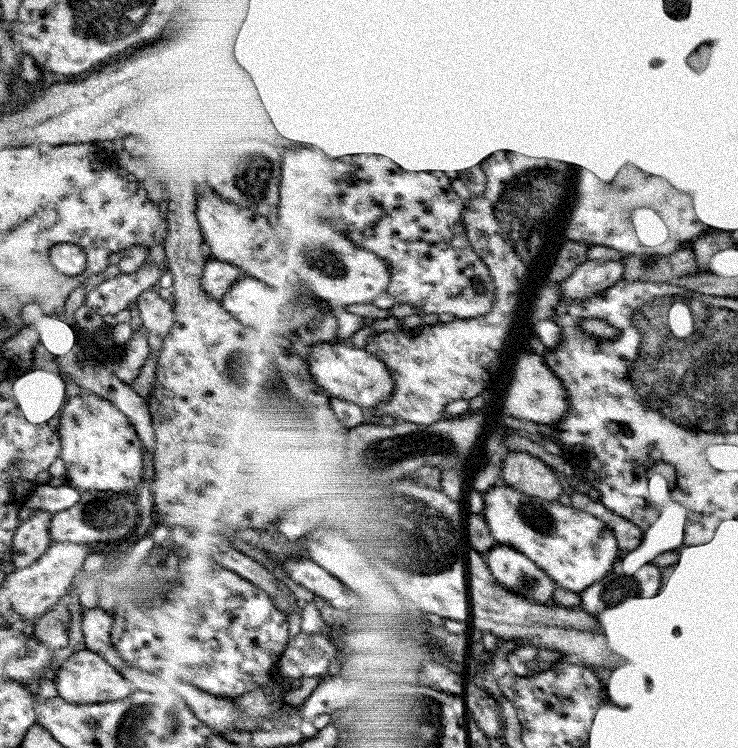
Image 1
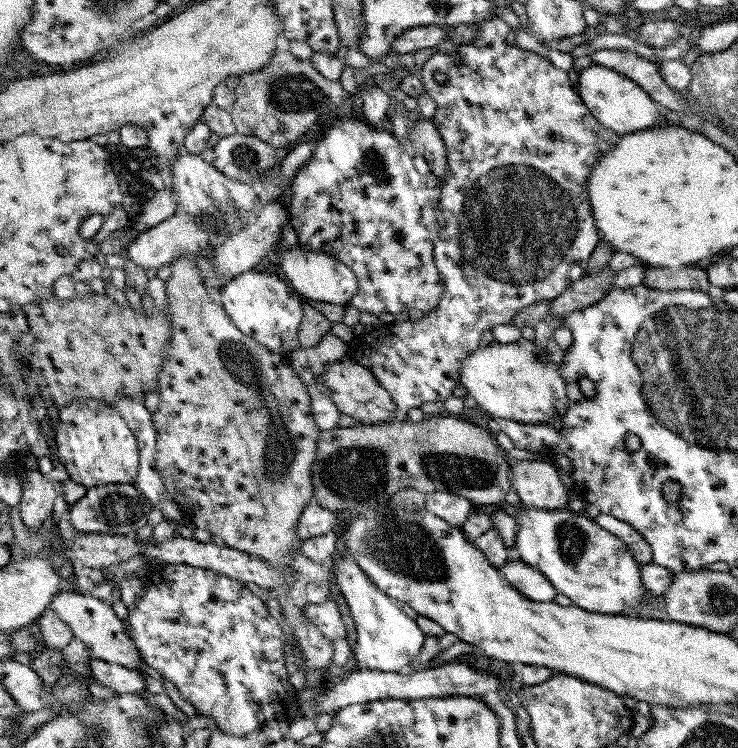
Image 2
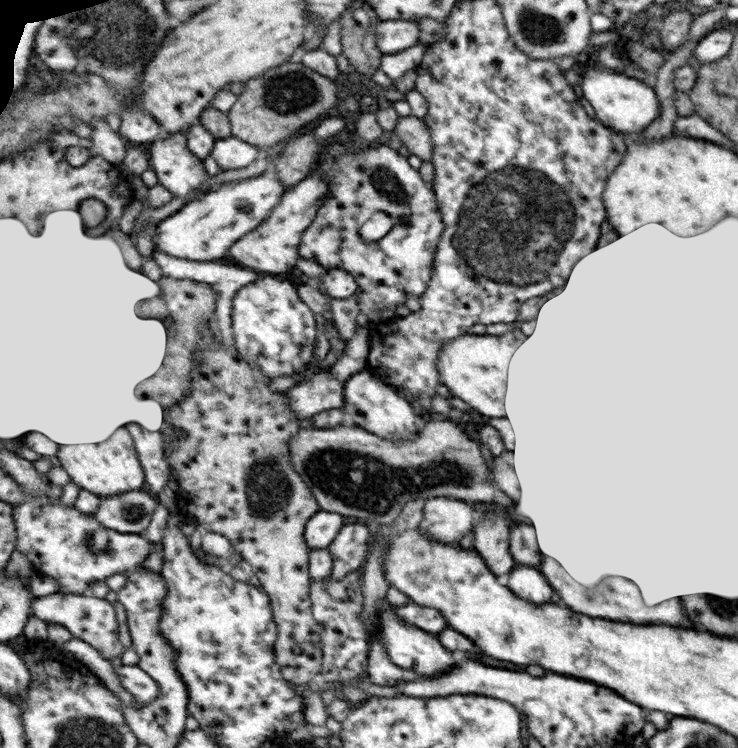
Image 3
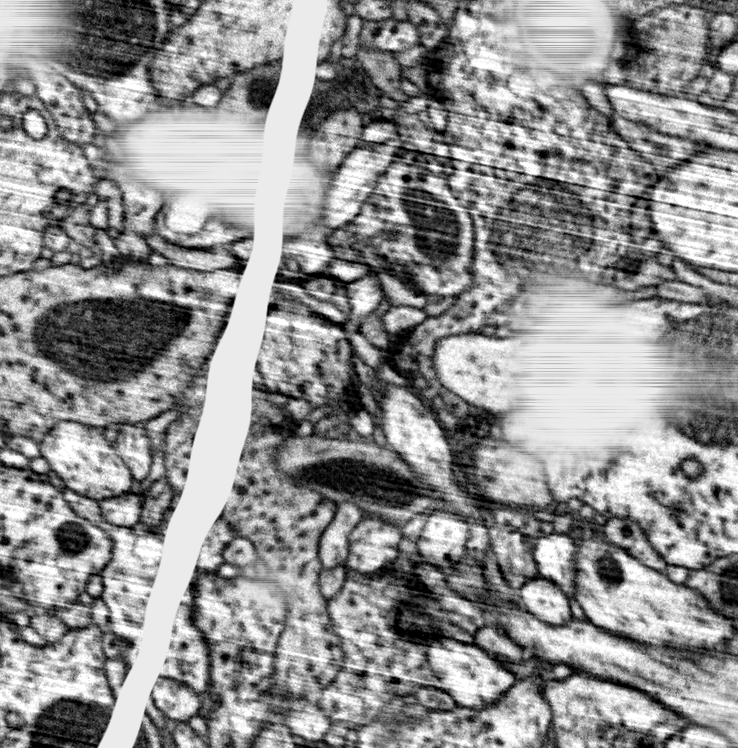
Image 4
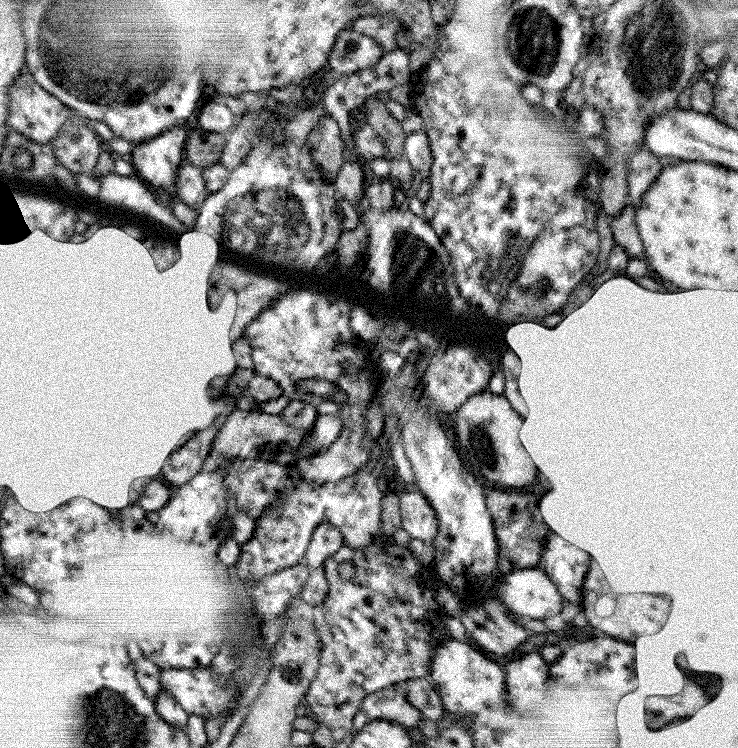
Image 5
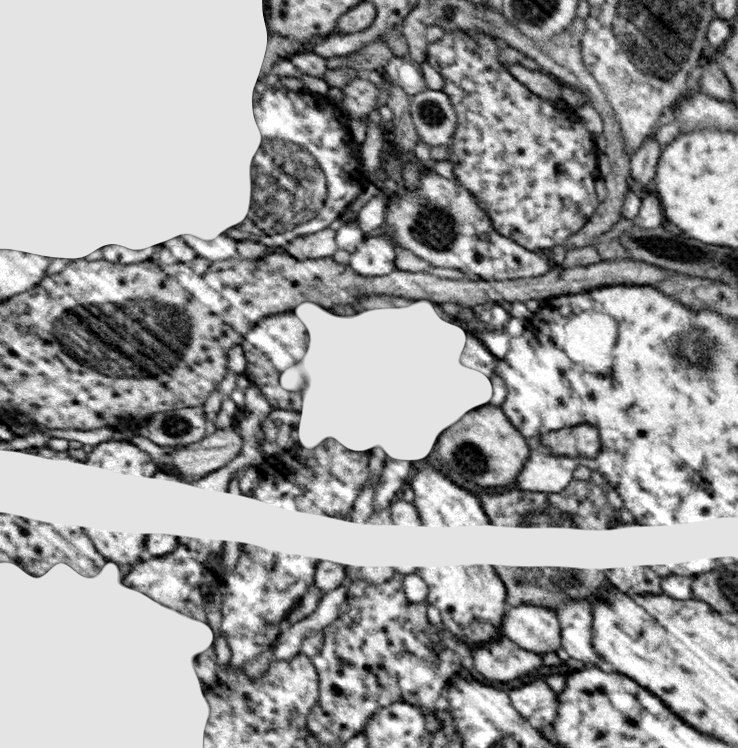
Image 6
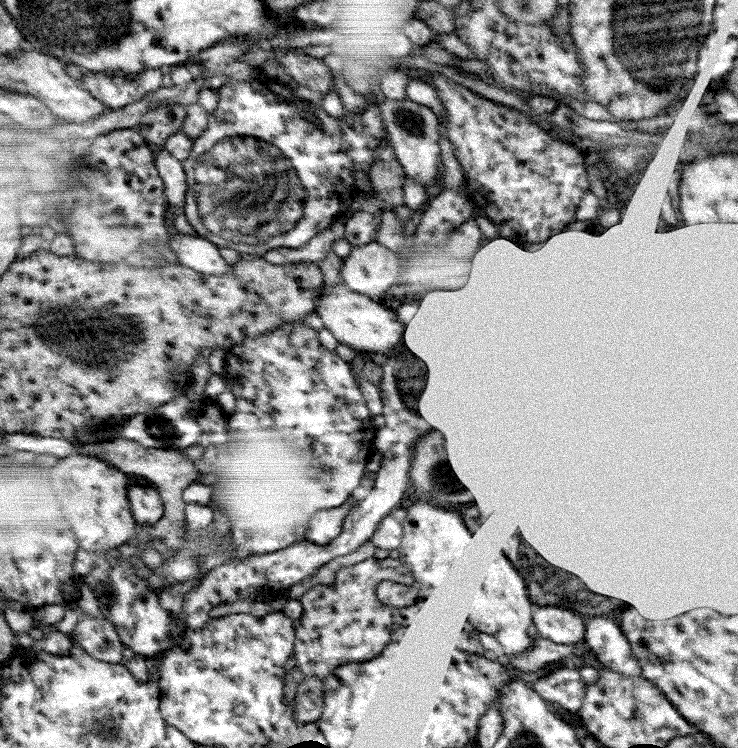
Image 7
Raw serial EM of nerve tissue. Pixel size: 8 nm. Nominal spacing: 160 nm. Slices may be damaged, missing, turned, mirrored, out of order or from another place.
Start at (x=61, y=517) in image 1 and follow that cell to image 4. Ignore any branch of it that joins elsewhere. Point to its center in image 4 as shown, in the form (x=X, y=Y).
(x=127, y=510)

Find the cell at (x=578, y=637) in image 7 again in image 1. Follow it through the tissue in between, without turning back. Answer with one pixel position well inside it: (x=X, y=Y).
(x=515, y=571)

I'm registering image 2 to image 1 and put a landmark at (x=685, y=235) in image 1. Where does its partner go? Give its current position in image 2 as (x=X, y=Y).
(x=702, y=246)

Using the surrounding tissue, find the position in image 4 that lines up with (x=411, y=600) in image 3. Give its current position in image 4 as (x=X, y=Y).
(x=433, y=606)

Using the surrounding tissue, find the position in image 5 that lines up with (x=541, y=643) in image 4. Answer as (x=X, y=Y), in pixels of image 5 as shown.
(x=521, y=628)

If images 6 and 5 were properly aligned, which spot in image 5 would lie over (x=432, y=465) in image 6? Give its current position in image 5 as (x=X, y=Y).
(x=438, y=454)

